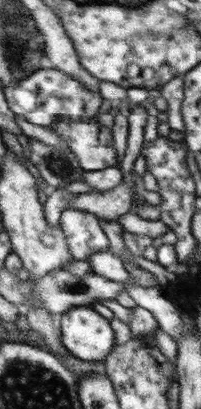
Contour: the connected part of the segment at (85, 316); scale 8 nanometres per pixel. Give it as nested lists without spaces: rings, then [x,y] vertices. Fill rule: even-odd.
[[[93,306],[75,307],[61,316],[63,343],[69,352],[84,362],[106,363],[109,356],[116,350],[117,335],[112,320],[99,314]]]

